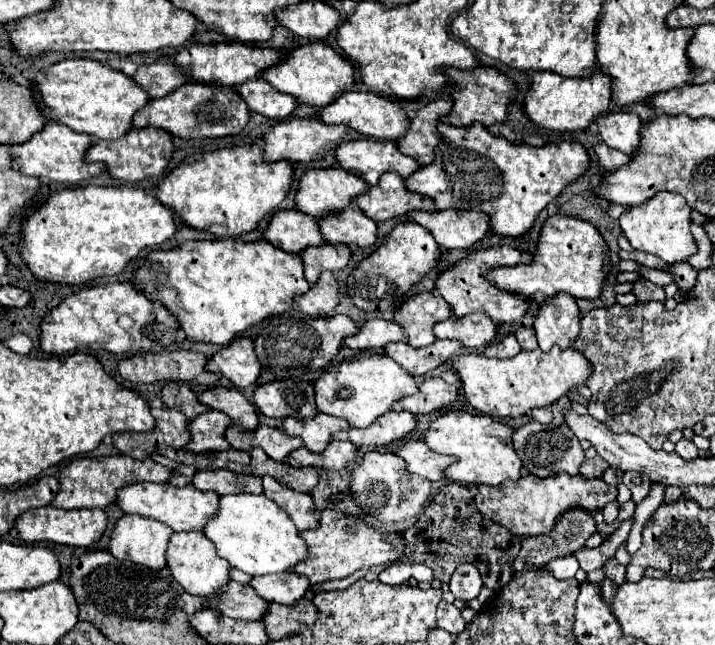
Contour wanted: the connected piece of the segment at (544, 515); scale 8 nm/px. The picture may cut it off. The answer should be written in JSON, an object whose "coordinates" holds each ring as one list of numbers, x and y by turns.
{"coordinates":[[565,472,553,474,549,478,539,478,535,474,525,474,517,484,499,484,499,486,477,486,475,504,477,510,487,518,501,526,505,526,511,534,525,538,537,534,549,534,557,520,575,508,585,510,589,516,595,516,605,508,607,502,617,498,617,488,609,486,603,478,583,478,581,474,569,476]]}

